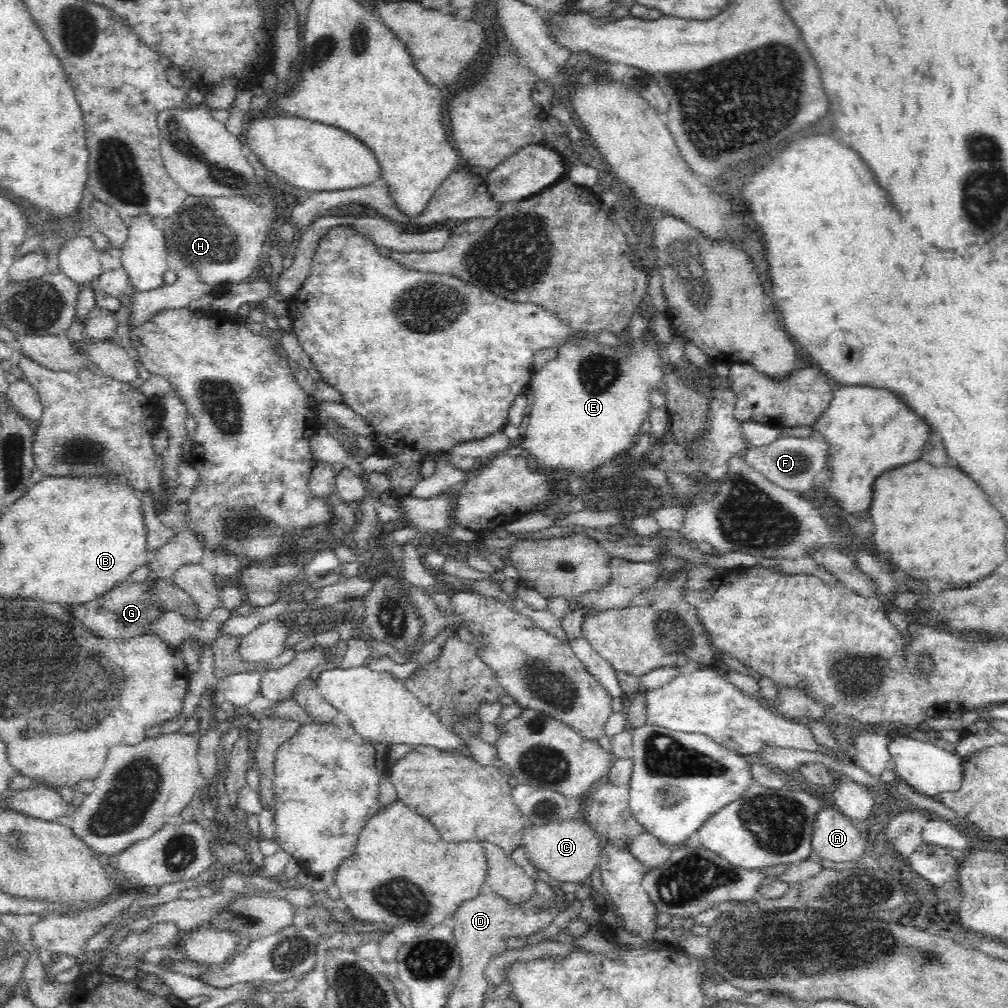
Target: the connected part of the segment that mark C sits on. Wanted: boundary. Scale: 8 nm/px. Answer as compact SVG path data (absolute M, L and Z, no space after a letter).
M584 817L566 819L564 822L543 824L526 823L521 844L528 860L535 867L547 872L560 883L580 884L587 879L601 858L598 834L585 821Z

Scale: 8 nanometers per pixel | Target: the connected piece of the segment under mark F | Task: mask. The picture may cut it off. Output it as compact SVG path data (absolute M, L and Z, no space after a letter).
M786 436L779 438L772 445L750 447L745 452L746 463L761 472L763 476L776 486L799 493L806 493L815 486L815 479L822 470L830 468L828 464L828 442L814 440L812 437L794 438Z

